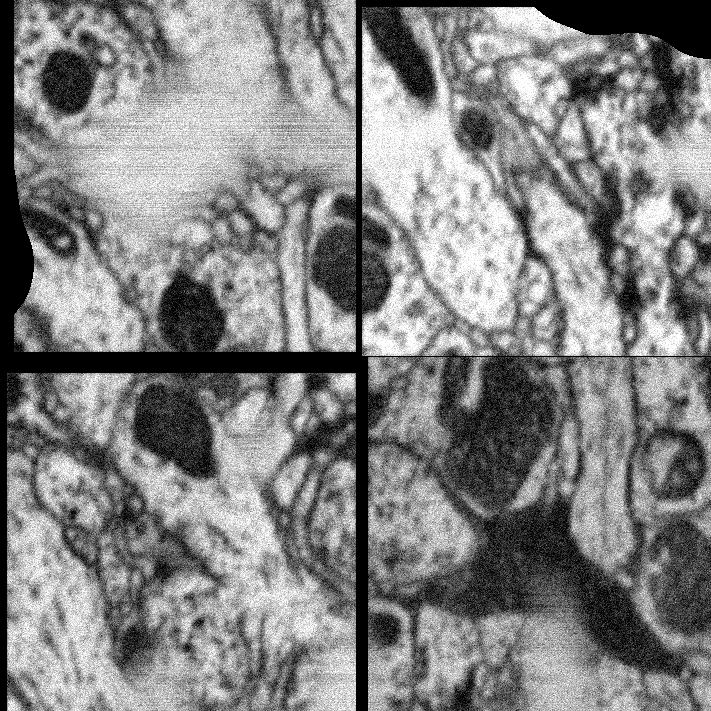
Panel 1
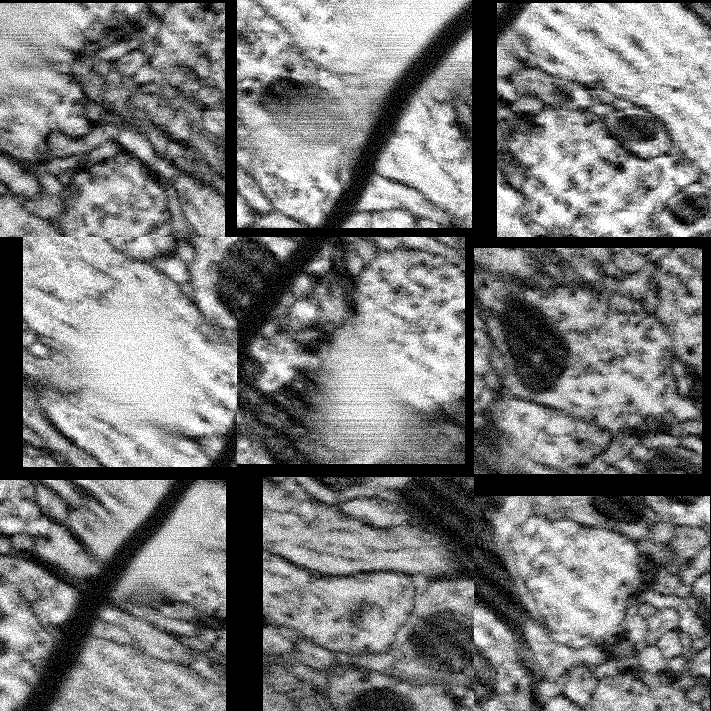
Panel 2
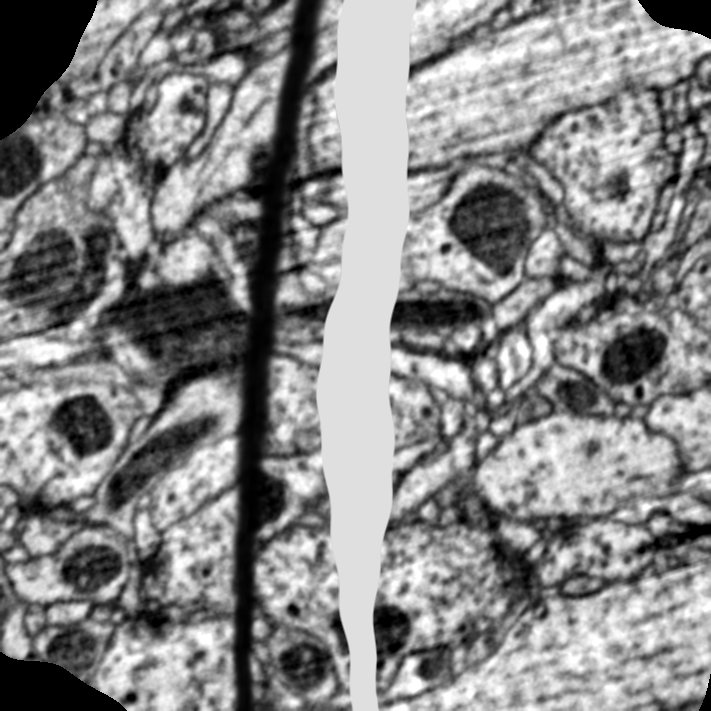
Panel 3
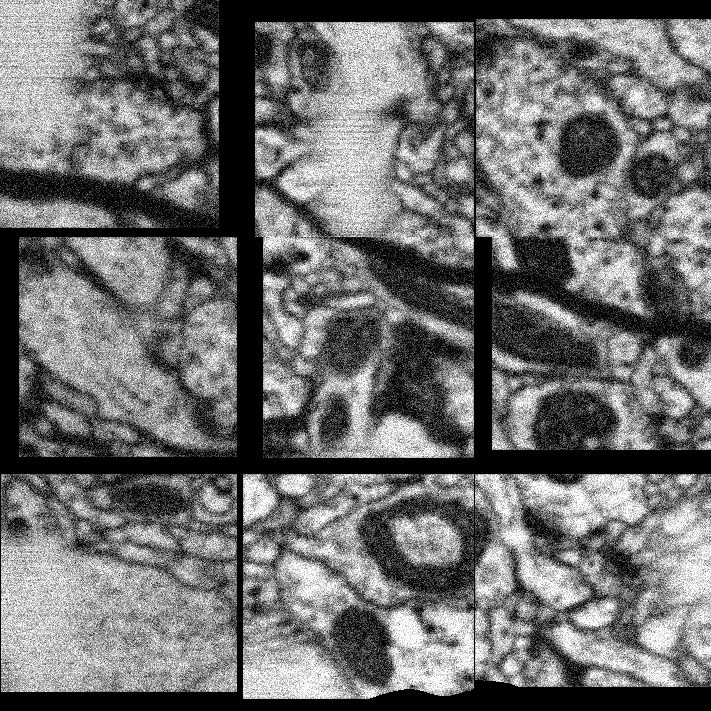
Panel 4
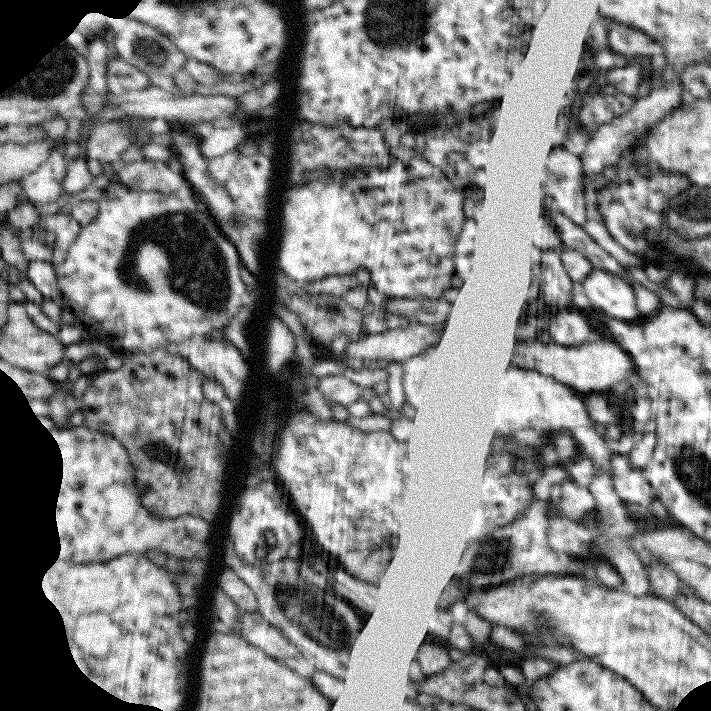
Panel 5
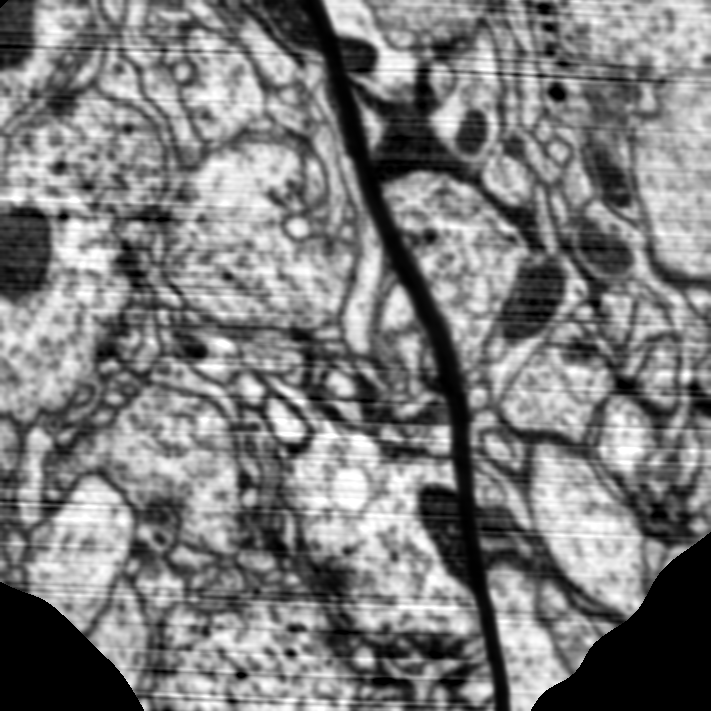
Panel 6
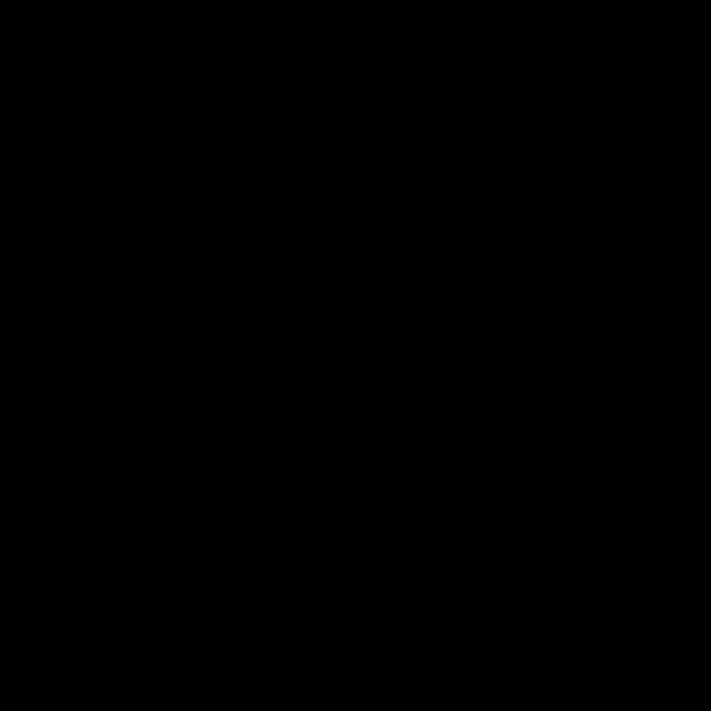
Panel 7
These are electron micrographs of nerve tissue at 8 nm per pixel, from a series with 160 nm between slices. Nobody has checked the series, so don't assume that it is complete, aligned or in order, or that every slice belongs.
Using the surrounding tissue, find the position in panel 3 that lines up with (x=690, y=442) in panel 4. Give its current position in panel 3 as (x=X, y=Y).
(x=10, y=530)

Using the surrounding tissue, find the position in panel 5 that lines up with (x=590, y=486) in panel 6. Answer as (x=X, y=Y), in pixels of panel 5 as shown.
(x=636, y=663)

